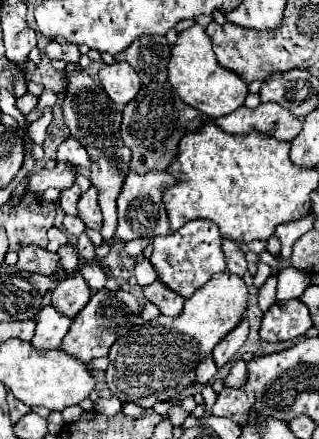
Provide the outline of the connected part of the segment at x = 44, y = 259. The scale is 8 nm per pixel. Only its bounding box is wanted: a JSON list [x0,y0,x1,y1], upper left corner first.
[16,245,58,275]

